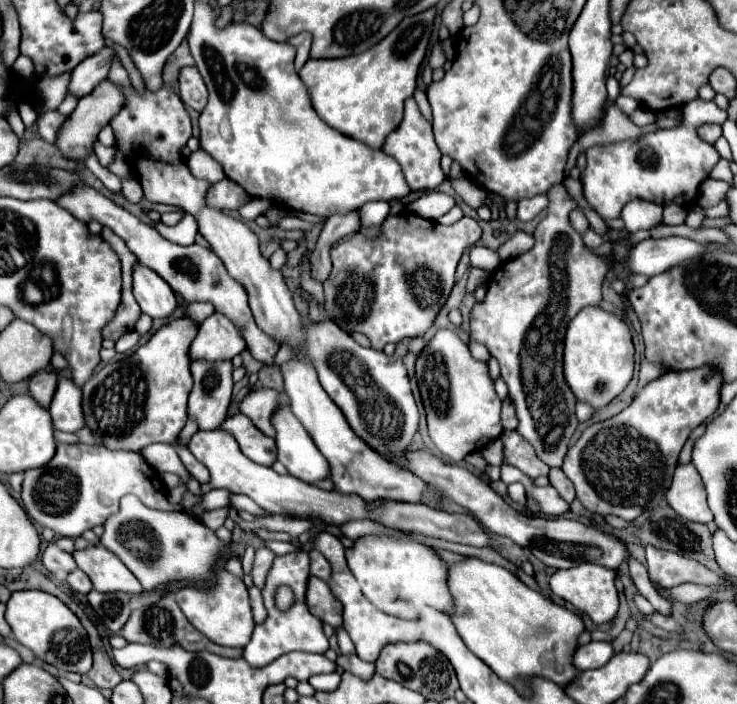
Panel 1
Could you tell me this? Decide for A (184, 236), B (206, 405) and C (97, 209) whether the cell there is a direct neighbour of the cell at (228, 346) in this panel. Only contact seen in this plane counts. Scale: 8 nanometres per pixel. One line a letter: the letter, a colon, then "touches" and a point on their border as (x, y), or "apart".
A: apart
B: touches (210, 361)
C: touches (233, 326)

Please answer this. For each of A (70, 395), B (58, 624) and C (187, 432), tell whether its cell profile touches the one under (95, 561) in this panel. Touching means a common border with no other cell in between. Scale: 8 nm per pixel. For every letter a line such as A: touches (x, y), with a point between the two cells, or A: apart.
A: apart
B: apart
C: apart

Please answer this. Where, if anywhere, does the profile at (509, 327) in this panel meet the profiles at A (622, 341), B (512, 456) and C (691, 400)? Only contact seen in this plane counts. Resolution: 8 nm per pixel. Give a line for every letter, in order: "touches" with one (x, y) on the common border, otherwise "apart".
A: touches (562, 351)
B: touches (533, 449)
C: touches (565, 454)

